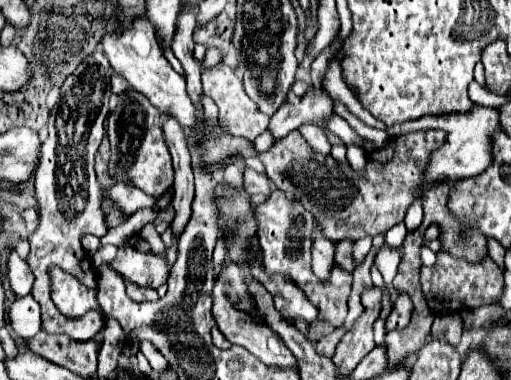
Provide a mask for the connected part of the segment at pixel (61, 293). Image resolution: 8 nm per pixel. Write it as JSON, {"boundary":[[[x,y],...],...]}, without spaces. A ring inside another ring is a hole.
{"boundary":[[[58,268],[50,270],[50,276],[54,278],[52,298],[54,298],[54,304],[58,306],[58,310],[62,314],[66,314],[68,318],[78,318],[78,316],[86,314],[90,308],[98,310],[98,304],[94,306],[94,302],[90,302],[90,298],[94,300],[96,290],[86,288],[74,276],[70,276]]]}

